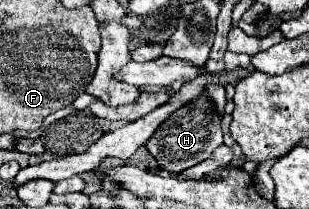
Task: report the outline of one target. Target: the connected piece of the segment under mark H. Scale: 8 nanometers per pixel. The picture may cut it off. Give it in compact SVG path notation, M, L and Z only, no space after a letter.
M207 91L201 93L197 99L191 99L181 109L171 113L157 131L149 137L145 143L147 151L157 159L161 169L167 169L169 173L181 173L189 169L191 165L197 165L199 161L205 161L211 157L211 153L223 143L223 131L221 131L221 115L217 113L215 103L209 99Z

